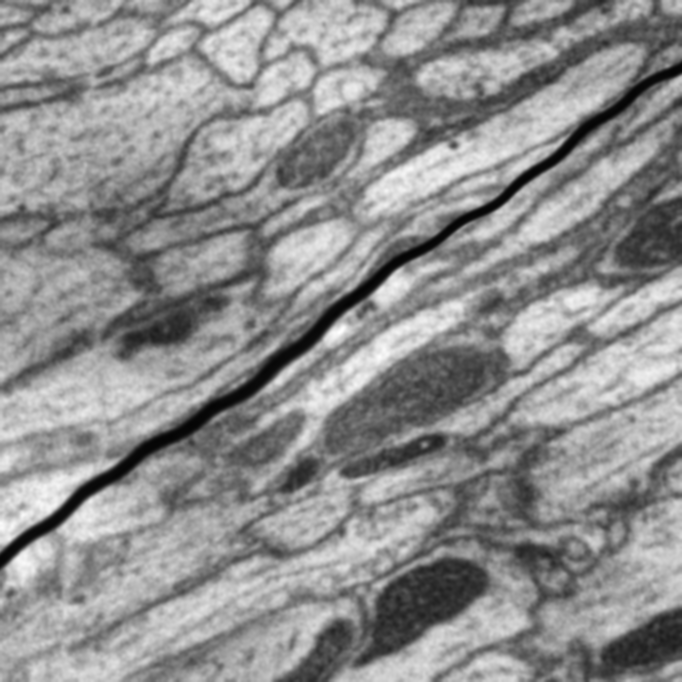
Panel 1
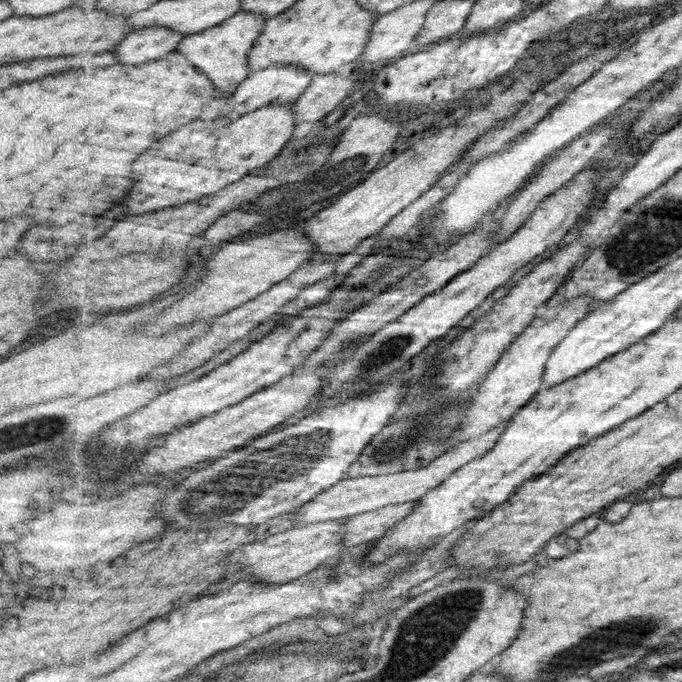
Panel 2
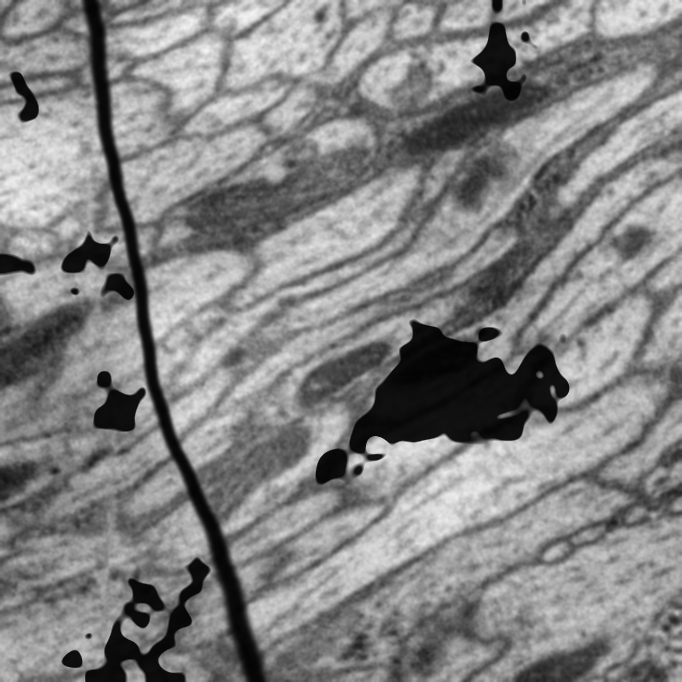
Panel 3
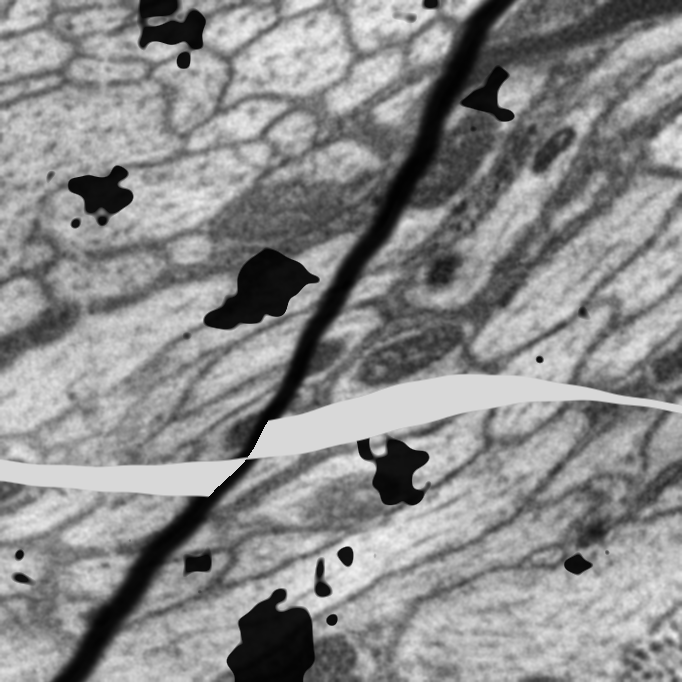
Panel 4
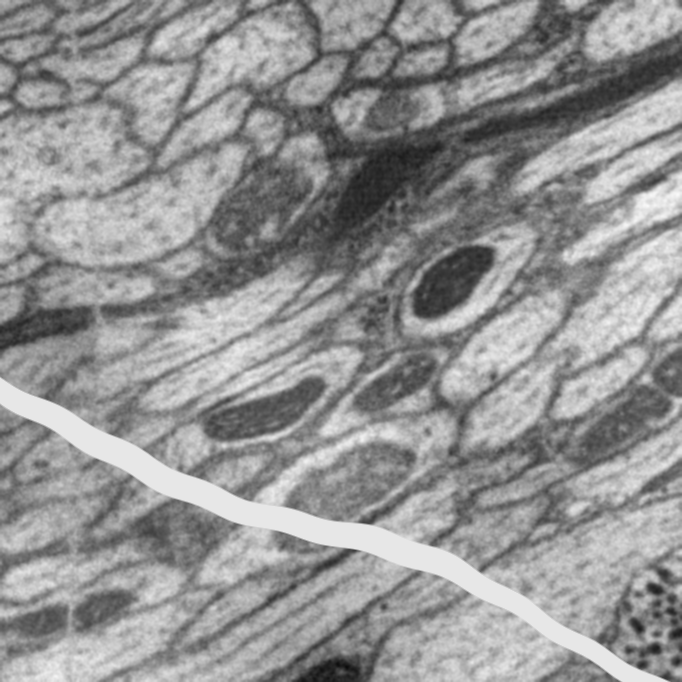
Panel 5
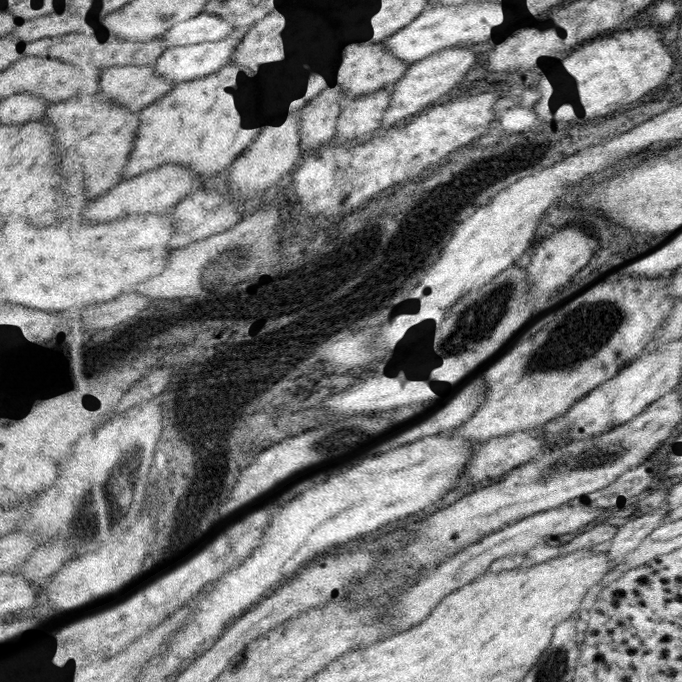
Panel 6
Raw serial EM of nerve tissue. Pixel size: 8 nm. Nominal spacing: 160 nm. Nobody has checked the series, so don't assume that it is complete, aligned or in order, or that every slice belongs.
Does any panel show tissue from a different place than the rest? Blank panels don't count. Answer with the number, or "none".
none

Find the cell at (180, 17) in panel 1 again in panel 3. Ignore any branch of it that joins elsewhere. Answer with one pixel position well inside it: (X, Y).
(138, 41)

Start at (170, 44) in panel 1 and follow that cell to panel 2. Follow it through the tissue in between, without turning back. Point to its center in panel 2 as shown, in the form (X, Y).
(142, 47)

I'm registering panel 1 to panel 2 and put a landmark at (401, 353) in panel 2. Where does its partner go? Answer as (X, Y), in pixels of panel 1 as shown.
(388, 322)

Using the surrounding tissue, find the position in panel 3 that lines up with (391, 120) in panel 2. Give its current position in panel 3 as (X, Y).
(388, 107)

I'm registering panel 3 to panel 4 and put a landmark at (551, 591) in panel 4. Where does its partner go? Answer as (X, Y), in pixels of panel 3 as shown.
(553, 580)

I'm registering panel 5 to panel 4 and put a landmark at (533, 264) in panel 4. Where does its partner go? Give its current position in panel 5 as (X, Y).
(540, 271)

